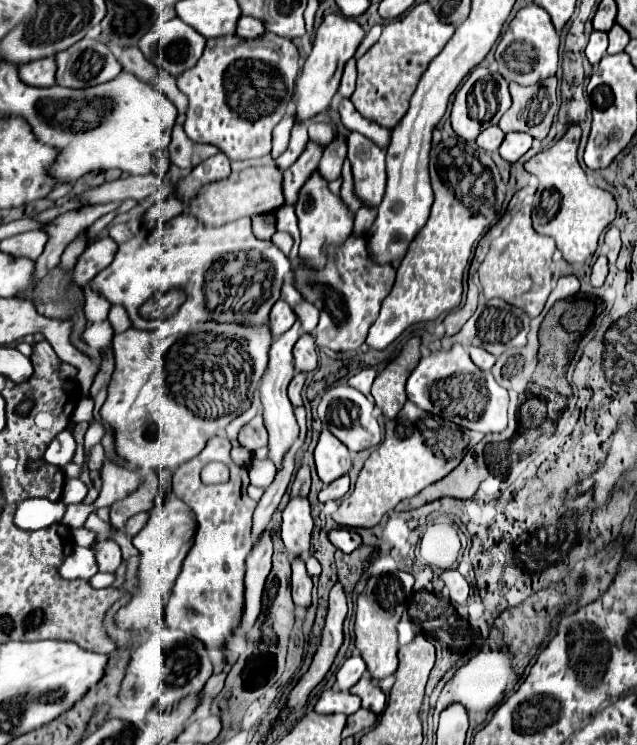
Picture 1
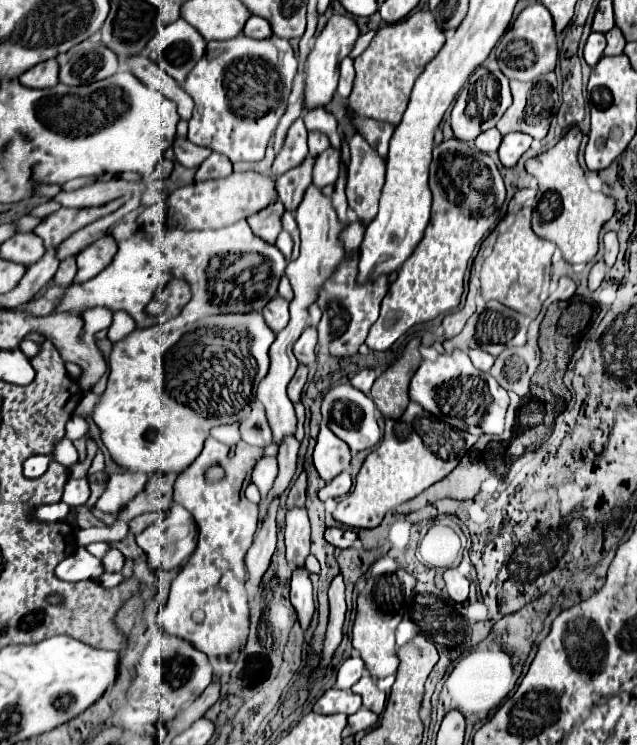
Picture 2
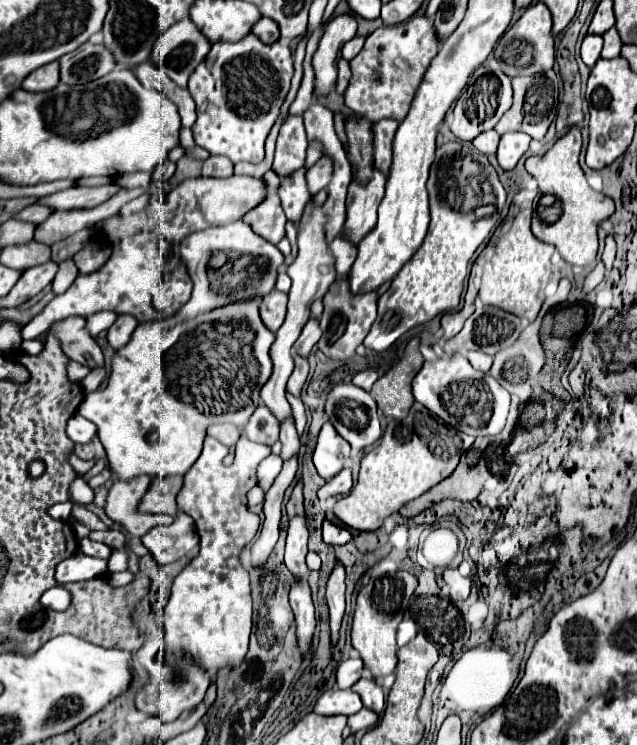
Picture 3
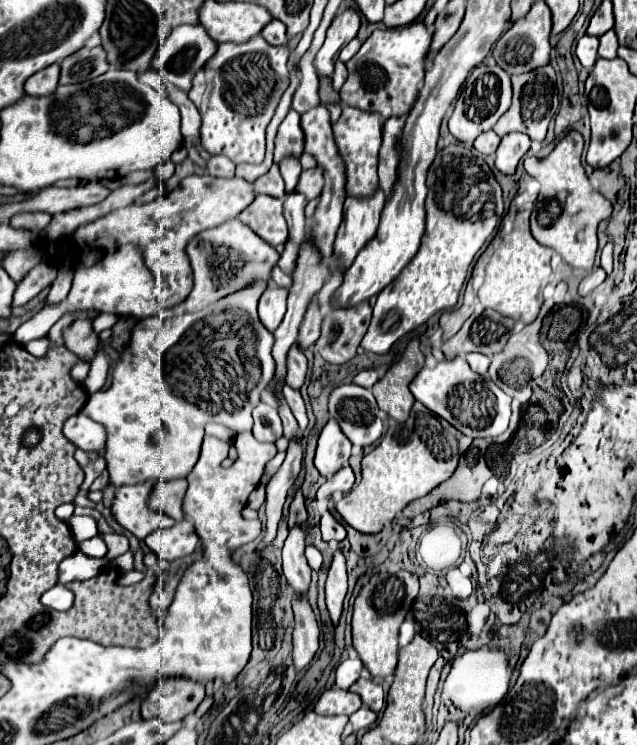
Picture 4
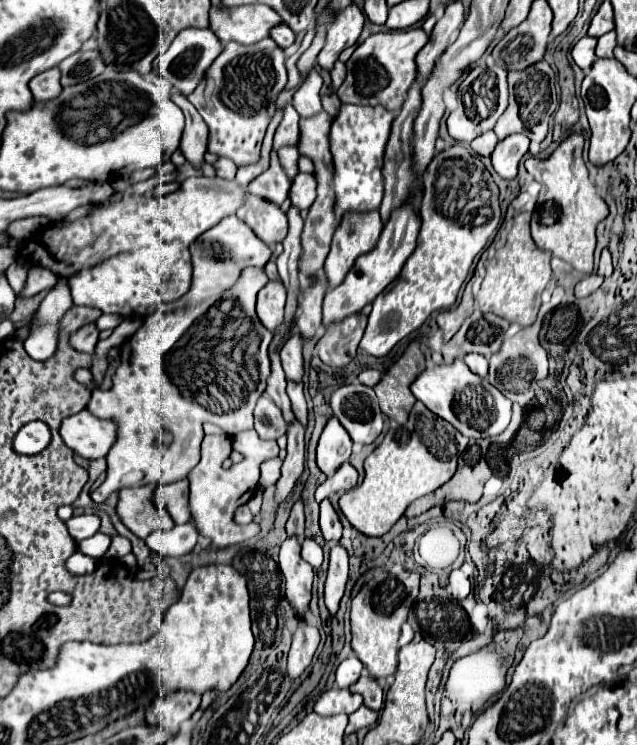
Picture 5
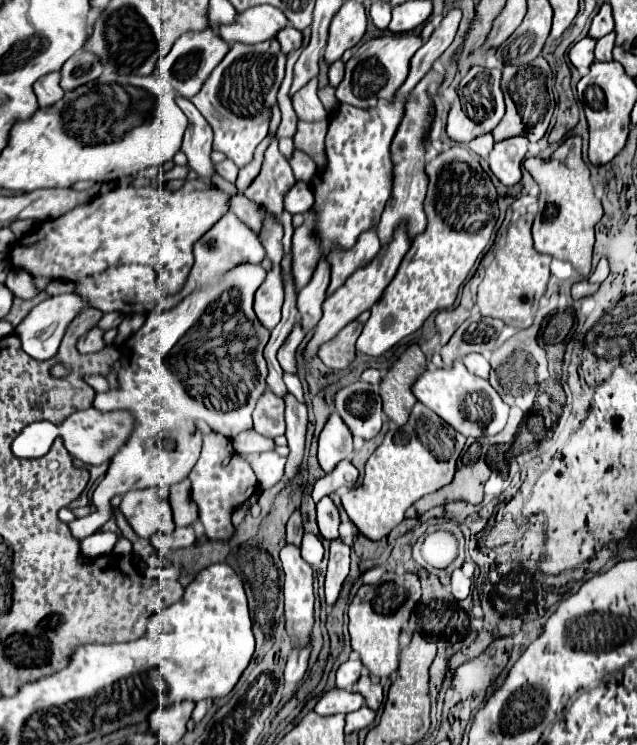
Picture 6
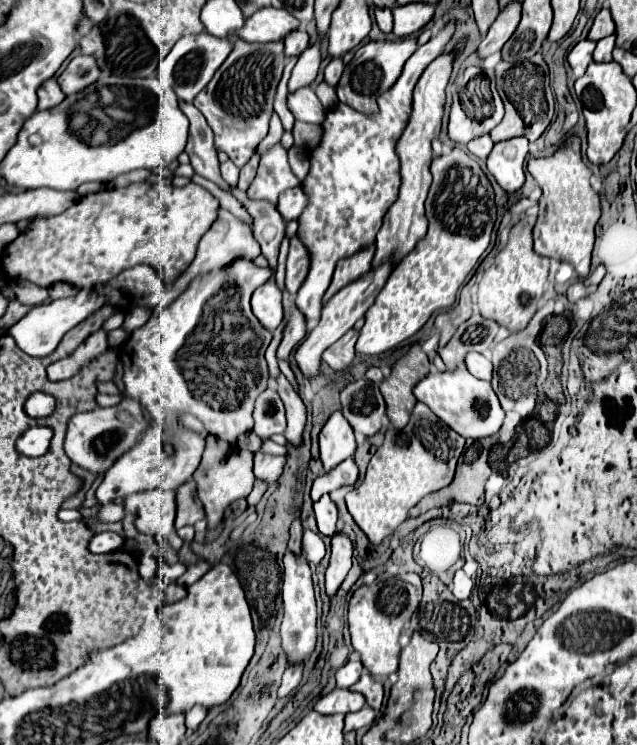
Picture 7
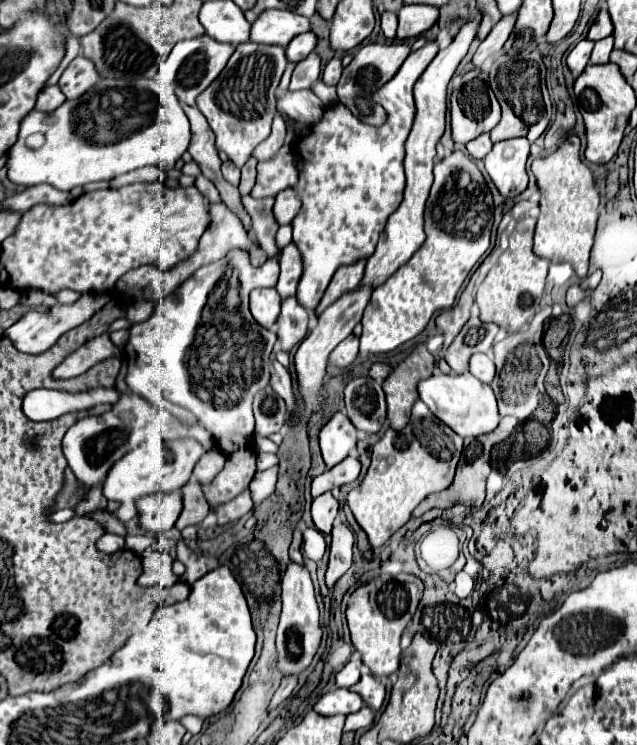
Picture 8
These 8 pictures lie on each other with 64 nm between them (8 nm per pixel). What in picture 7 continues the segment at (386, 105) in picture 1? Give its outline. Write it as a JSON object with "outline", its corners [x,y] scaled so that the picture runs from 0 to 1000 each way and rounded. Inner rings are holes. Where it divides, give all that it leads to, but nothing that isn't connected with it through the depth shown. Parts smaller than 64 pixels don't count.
{"outline":[[[634,51],[634,54],[606,54],[606,56],[578,56],[568,64],[559,67],[553,83],[540,91],[540,99],[531,110],[531,134],[556,145],[559,150],[587,153],[593,148],[590,132],[606,123],[628,102],[634,83],[650,72],[653,54]]]}

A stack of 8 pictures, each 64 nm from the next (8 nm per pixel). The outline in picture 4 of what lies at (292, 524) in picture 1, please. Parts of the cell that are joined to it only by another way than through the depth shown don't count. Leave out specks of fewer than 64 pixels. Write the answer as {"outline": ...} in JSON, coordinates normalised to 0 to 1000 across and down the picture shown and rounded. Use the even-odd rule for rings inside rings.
{"outline":[[[458,709],[443,736],[443,768],[465,800],[480,800],[487,789],[490,762],[477,749],[477,711]]]}

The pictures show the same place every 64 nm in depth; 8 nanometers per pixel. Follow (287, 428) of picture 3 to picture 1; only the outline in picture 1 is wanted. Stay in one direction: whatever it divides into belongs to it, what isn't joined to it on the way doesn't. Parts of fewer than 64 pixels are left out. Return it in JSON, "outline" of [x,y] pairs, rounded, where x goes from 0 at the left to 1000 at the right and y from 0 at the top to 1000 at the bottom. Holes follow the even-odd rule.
{"outline":[[[462,601],[452,604],[452,612],[446,612],[446,628],[440,628],[440,634],[430,642],[430,647],[418,655],[414,666],[405,674],[405,682],[399,687],[399,706],[396,706],[396,722],[399,725],[424,703],[424,695],[427,695],[430,685],[436,682],[440,668],[446,666],[446,660],[449,660],[449,655],[452,655],[452,650],[458,644],[458,636],[462,636]]]}

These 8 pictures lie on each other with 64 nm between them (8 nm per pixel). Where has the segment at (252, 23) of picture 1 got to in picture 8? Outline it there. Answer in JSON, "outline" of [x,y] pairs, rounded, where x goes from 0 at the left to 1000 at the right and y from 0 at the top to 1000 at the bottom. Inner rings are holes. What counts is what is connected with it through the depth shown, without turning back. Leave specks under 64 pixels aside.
{"outline":[[[490,43],[471,46],[471,48],[465,48],[465,51],[452,59],[449,75],[452,75],[455,83],[468,86],[471,81],[477,81],[477,75],[484,75],[484,70],[493,70],[493,67],[496,67],[496,59],[499,59],[496,46],[490,46]]]}

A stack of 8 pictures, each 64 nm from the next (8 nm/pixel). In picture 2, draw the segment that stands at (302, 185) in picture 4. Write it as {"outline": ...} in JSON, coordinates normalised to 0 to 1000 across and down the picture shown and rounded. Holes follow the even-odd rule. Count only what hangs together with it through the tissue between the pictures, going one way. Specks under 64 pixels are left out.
{"outline":[[[524,199],[509,201],[496,212],[496,226],[490,228],[490,247],[496,247],[499,252],[524,247],[531,239],[531,223],[534,223],[534,204],[527,204]]]}

